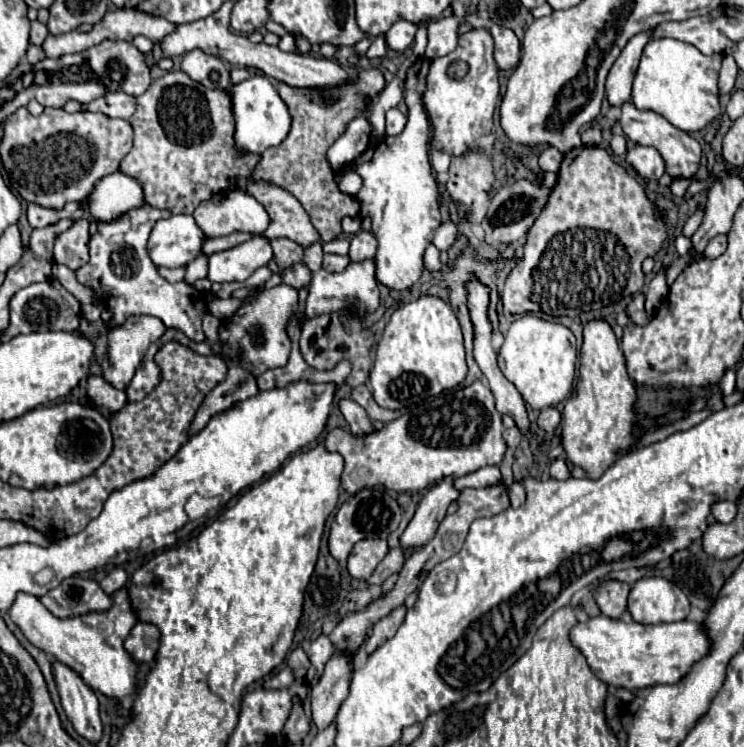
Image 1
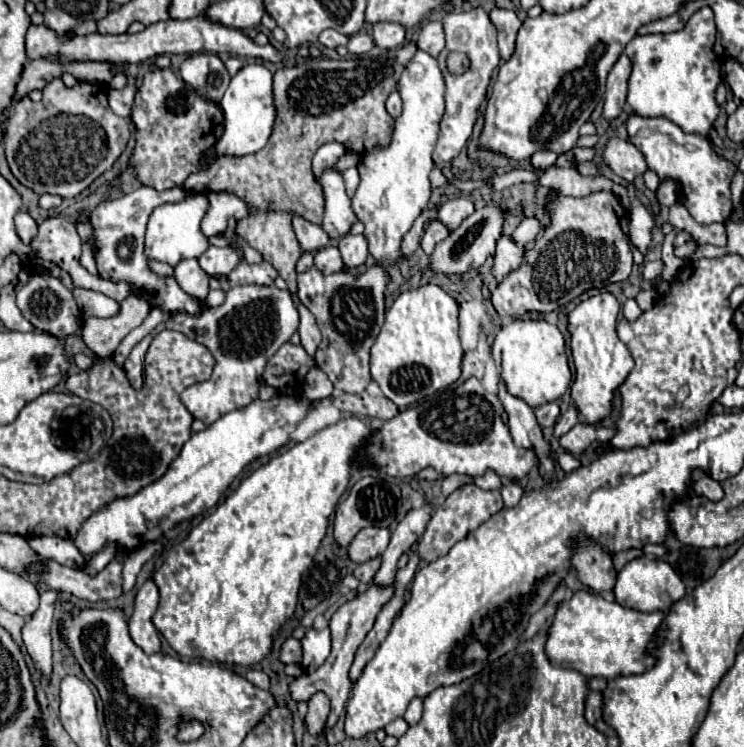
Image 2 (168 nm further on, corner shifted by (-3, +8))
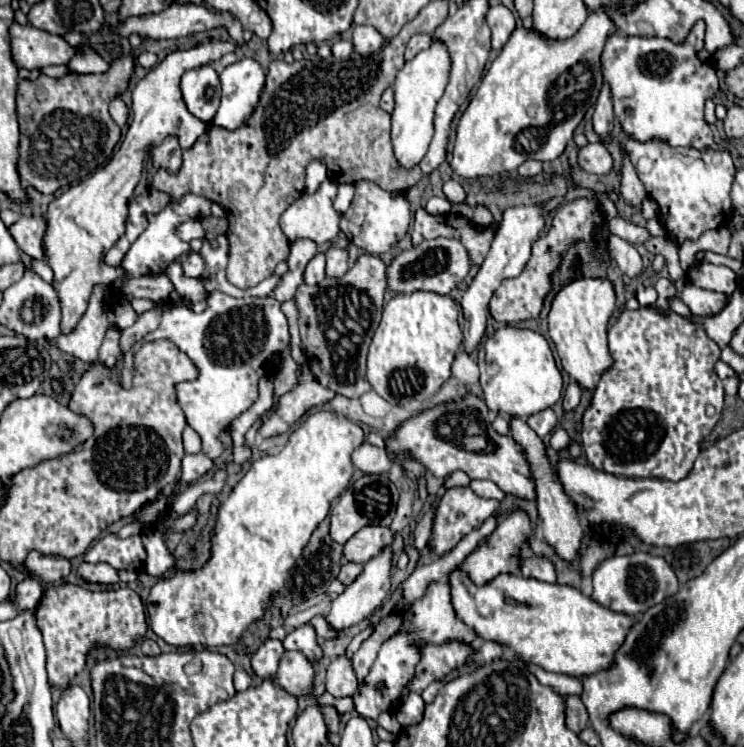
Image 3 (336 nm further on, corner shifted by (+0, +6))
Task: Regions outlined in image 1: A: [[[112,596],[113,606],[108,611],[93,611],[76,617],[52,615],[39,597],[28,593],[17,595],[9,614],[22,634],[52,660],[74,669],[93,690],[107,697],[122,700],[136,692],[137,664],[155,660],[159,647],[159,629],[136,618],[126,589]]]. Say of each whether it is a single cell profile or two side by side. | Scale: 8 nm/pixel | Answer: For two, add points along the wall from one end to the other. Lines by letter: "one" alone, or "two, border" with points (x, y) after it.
A: two, border (138, 620), (127, 632), (122, 646), (136, 664)

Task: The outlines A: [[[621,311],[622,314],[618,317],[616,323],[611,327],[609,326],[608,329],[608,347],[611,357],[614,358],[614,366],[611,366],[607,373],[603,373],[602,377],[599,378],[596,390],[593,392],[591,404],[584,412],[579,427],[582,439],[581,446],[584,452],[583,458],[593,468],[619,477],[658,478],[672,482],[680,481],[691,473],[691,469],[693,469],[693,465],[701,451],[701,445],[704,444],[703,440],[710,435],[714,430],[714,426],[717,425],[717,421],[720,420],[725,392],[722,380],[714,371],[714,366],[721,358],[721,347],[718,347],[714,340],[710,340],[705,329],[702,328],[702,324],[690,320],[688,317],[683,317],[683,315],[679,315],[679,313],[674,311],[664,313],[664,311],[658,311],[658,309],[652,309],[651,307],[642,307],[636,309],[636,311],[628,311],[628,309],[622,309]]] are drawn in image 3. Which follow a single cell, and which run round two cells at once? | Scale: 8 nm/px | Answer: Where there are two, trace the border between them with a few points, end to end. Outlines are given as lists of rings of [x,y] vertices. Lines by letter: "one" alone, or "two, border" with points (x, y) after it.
A: one

